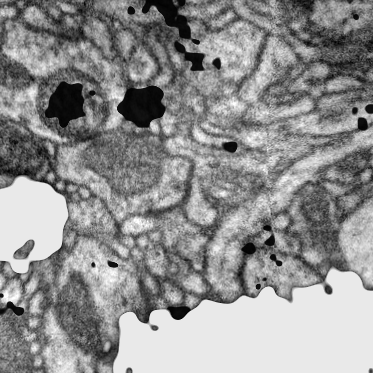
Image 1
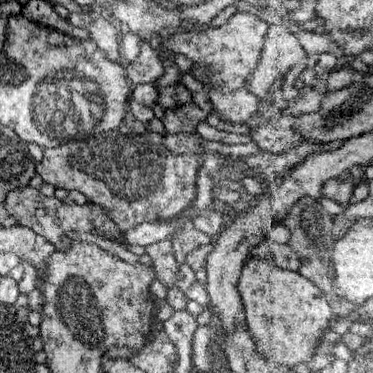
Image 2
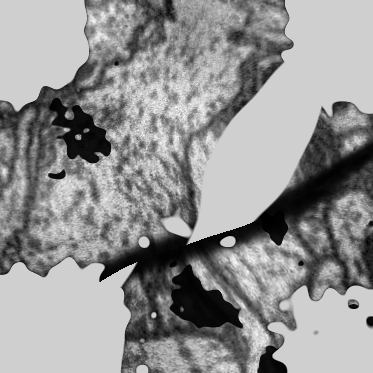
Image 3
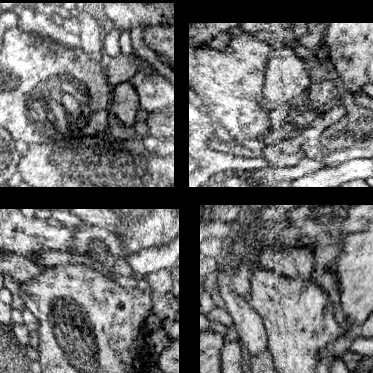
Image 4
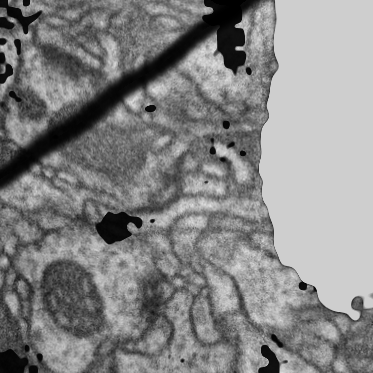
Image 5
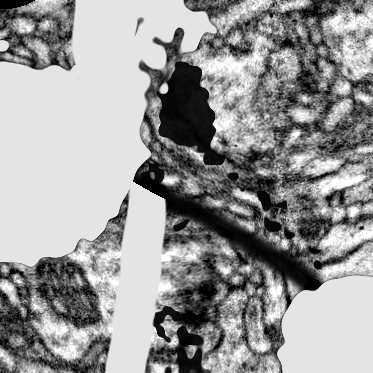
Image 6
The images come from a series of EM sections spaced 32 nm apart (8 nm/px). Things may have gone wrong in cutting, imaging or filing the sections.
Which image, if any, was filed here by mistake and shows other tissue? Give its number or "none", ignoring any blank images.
3

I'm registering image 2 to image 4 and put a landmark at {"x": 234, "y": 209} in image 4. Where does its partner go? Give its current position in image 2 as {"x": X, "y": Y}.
{"x": 234, "y": 194}

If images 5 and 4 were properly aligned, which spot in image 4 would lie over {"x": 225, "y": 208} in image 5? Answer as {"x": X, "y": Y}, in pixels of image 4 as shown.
{"x": 234, "y": 232}

